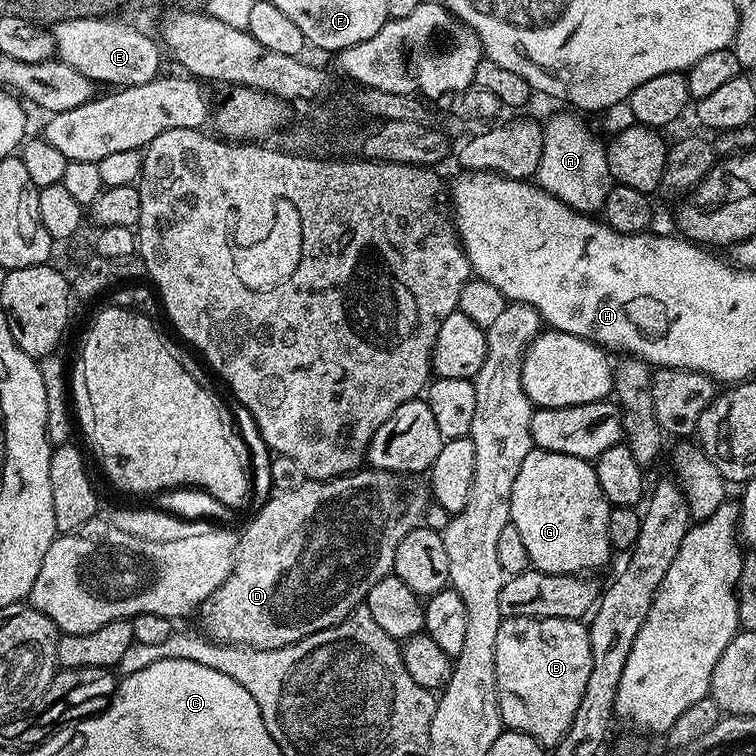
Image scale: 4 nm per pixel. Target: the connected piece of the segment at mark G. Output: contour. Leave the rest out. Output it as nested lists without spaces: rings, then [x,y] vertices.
[[[533,447],[518,469],[518,478],[514,478],[514,490],[510,490],[510,522],[518,526],[526,554],[530,554],[531,567],[546,574],[574,576],[602,567],[612,552],[612,512],[613,505],[602,494],[602,486],[598,486],[595,467],[570,454],[554,454]]]

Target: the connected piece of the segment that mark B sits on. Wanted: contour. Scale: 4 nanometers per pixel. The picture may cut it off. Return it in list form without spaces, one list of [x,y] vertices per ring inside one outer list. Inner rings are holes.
[[[503,617],[496,635],[496,689],[503,727],[530,734],[545,750],[555,749],[582,706],[591,665],[587,623],[570,618]]]

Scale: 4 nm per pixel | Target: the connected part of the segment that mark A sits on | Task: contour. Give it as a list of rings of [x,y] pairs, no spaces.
[[[560,112],[546,120],[542,162],[538,166],[534,180],[554,198],[566,202],[566,206],[579,212],[596,214],[603,209],[606,194],[614,183],[608,165],[608,149],[605,141],[600,141],[579,120],[579,115],[568,112]]]

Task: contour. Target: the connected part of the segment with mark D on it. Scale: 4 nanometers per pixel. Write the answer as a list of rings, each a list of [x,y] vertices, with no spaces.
[[[364,471],[335,476],[332,480],[305,479],[298,490],[276,492],[261,506],[244,533],[239,533],[231,574],[199,609],[203,631],[211,639],[222,644],[244,644],[247,648],[290,646],[345,620],[367,601],[374,582],[393,575],[398,542],[421,527],[430,503],[430,489],[416,474]]]

